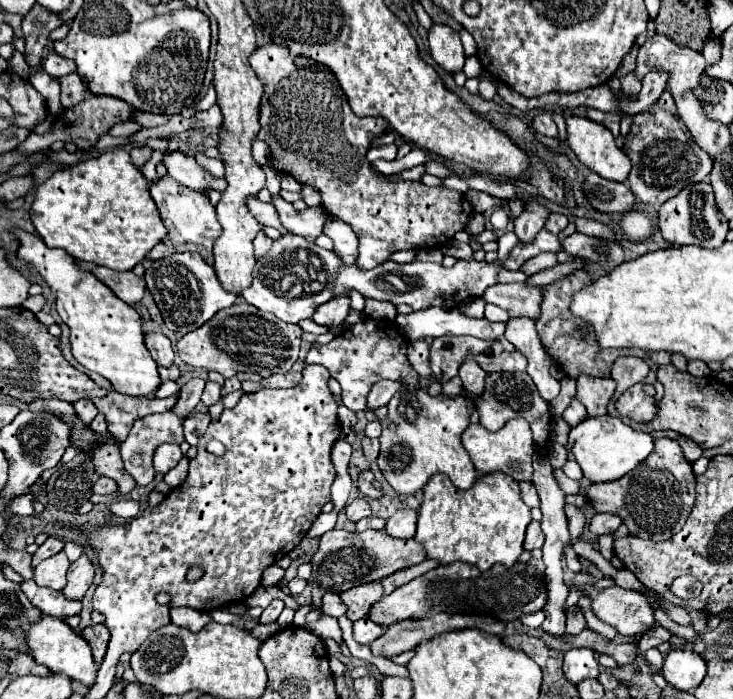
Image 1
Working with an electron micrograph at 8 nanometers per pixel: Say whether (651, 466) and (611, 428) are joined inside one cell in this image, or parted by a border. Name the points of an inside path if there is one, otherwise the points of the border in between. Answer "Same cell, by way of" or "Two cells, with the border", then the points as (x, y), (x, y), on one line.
Two cells, with the border (593, 484), (616, 481), (616, 479), (622, 478), (652, 453), (655, 441)

